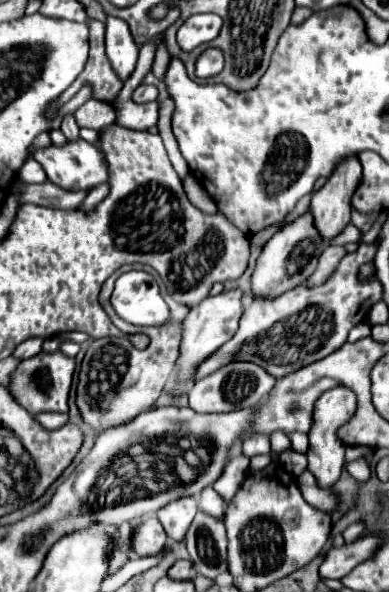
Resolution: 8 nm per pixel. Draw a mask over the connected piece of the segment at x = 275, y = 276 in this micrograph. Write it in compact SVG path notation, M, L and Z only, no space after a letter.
M302 213L294 221L284 223L264 245L262 255L258 257L256 269L252 273L252 291L256 297L276 297L288 289L294 289L302 285L318 265L318 259L322 251L328 245L324 245L324 237L316 233L316 225L312 221L312 213Z

